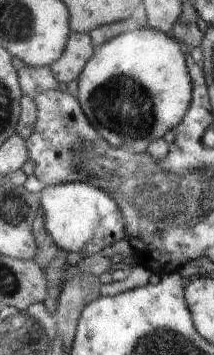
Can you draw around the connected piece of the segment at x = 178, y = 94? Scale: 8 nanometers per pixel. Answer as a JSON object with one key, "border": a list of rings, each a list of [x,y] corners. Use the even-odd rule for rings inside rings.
{"border":[[[146,27],[120,34],[97,48],[95,57],[88,61],[79,79],[77,96],[88,121],[99,131],[104,141],[130,153],[142,153],[184,119],[192,101],[193,88],[186,56],[179,42],[170,34]]]}

